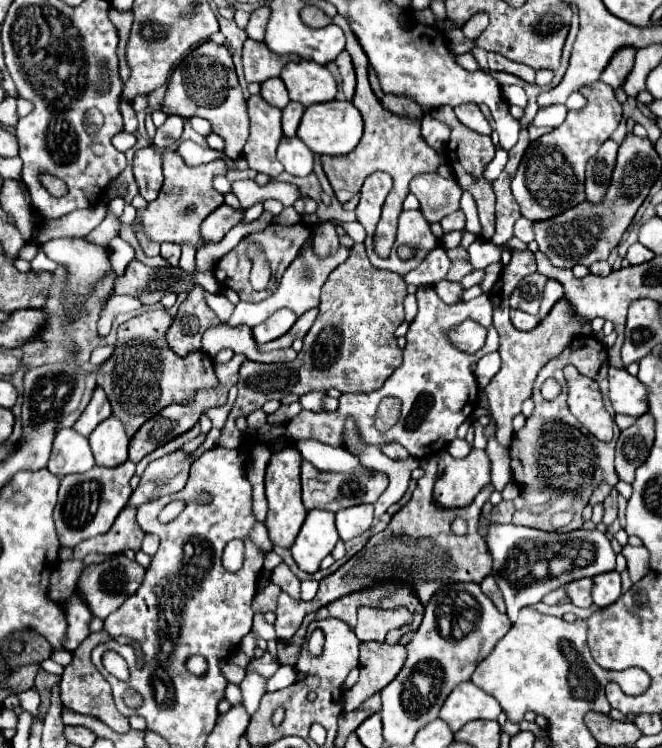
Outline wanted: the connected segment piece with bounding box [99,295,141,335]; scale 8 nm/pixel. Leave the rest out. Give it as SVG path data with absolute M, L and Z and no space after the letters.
M127 295L109 299L109 303L105 305L105 309L101 311L101 317L99 317L99 331L101 331L103 335L107 335L107 333L111 331L113 319L115 319L117 315L135 311L135 309L139 309L139 307L141 307L139 299L133 299L133 297L127 297Z

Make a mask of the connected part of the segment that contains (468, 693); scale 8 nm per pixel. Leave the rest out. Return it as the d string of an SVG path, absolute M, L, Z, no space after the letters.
M471 681L457 685L441 707L439 717L453 729L459 731L473 719L497 719L501 705L495 697L473 685Z

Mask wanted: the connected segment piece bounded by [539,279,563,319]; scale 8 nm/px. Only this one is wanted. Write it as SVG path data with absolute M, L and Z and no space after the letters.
M549 279L547 285L545 285L545 293L543 293L543 301L541 301L541 313L539 313L539 319L543 319L543 317L551 311L553 303L555 303L557 299L561 299L561 297L563 297L563 287L561 287L557 281Z

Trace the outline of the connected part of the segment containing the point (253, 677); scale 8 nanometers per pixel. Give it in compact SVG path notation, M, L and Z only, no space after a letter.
M247 667L247 675L245 675L245 679L241 681L239 687L243 691L243 701L245 701L245 707L247 707L249 715L253 715L257 711L259 699L265 693L265 683L267 683L267 679L263 675L259 675L259 673L255 673Z

